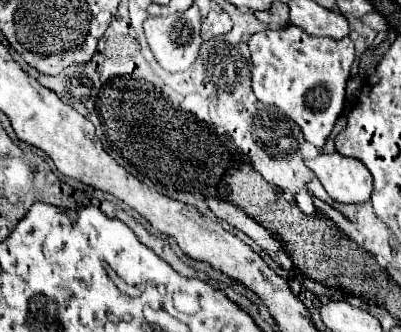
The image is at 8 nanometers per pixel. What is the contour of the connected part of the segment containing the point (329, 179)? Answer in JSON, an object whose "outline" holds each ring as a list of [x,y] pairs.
{"outline":[[[320,153],[314,159],[306,159],[306,165],[318,175],[320,183],[324,185],[326,193],[340,203],[364,203],[372,195],[372,177],[366,165],[358,159],[342,157],[340,153]]]}

